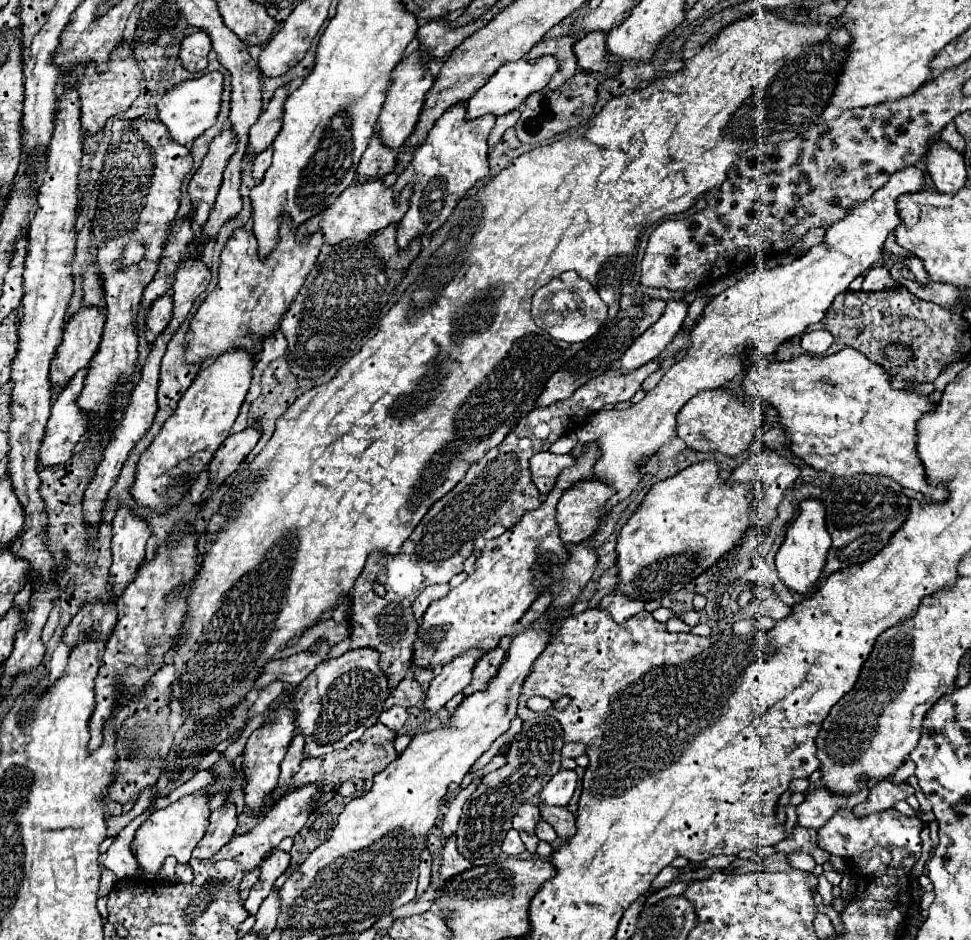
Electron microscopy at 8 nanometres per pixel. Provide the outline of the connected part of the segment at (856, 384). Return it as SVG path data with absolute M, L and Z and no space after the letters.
M748 347L744 357L744 375L742 387L744 393L768 401L780 419L780 425L786 433L786 447L800 457L804 463L812 465L818 471L826 471L832 475L888 475L894 481L900 481L902 487L914 489L930 497L932 501L944 501L948 491L944 487L930 487L924 477L922 461L916 453L916 421L926 411L934 409L934 403L928 403L926 397L896 391L890 387L890 375L876 363L868 361L858 349L844 347L834 355L816 357L810 353L792 357L790 361L772 361L766 367L752 361L758 351Z

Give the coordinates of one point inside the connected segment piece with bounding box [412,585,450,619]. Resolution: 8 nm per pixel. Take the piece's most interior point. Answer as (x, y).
(432, 592)

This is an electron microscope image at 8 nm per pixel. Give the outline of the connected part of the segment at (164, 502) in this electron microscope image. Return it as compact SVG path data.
M230 349L196 375L188 391L182 395L182 401L178 403L172 417L164 423L162 431L138 461L136 481L132 485L132 495L138 505L150 507L154 511L174 507L176 501L190 489L198 473L208 467L212 453L230 435L232 423L240 413L254 375L254 363L254 353L248 353L246 349Z

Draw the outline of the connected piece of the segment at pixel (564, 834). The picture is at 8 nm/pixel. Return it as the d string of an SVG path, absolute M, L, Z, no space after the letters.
M538 805L538 807L540 807L542 819L554 827L554 831L558 833L560 839L568 839L576 833L574 815L568 811L568 807L564 807L564 809L554 807L554 805Z

